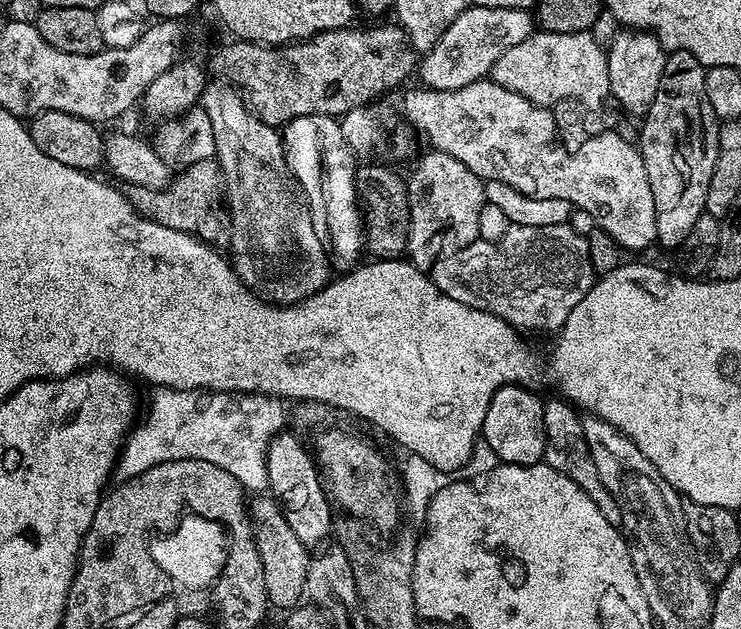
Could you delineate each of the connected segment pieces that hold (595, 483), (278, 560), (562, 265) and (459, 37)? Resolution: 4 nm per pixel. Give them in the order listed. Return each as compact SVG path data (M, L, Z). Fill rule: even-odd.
M555 399L544 400L543 463L549 464L550 467L562 474L566 474L566 478L578 482L578 486L582 486L582 490L586 490L586 494L590 494L590 502L594 502L594 506L598 506L598 510L602 510L606 522L619 525L618 502L614 502L614 498L610 498L610 490L606 490L606 486L602 486L602 478L598 478L598 470L594 467L594 458L590 458L590 450L586 446L586 438L582 434L581 413L567 400Z
M253 495L250 500L250 519L258 554L262 558L262 574L266 578L269 605L292 608L305 595L310 549L298 540L293 528L286 522L286 514L274 495Z
M571 223L558 226L508 226L500 240L477 238L465 248L441 256L432 265L432 284L438 286L446 298L454 298L454 302L462 302L471 308L486 310L517 330L537 328L540 332L555 333L563 328L566 318L570 318L570 310L582 302L594 283L588 237L583 231L575 232L572 227Z
M469 5L447 27L435 46L421 57L418 64L420 82L433 91L448 91L485 79L506 50L525 41L535 30L535 19L527 9L507 10Z

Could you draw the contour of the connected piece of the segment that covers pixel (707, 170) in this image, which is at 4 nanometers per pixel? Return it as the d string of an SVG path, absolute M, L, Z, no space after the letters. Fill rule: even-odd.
M673 51L662 70L658 94L642 118L638 147L654 194L656 238L659 247L679 249L694 222L705 215L706 194L718 158L720 124L706 98L706 69L689 52Z

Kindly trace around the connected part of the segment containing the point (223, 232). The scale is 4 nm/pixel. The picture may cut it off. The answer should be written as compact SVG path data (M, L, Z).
M215 159L196 162L194 166L183 169L177 176L180 177L177 180L175 177L167 190L129 187L126 192L128 201L146 218L162 226L191 232L206 244L227 245L232 235L232 227L228 225L228 214L224 203L224 175L220 173L220 165Z

